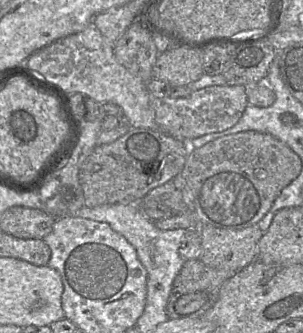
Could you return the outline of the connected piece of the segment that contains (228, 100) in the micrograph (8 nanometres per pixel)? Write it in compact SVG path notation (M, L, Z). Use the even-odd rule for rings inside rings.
M240 85L208 86L182 98L156 97L150 94L150 104L159 130L184 141L233 127L249 105L246 87Z

